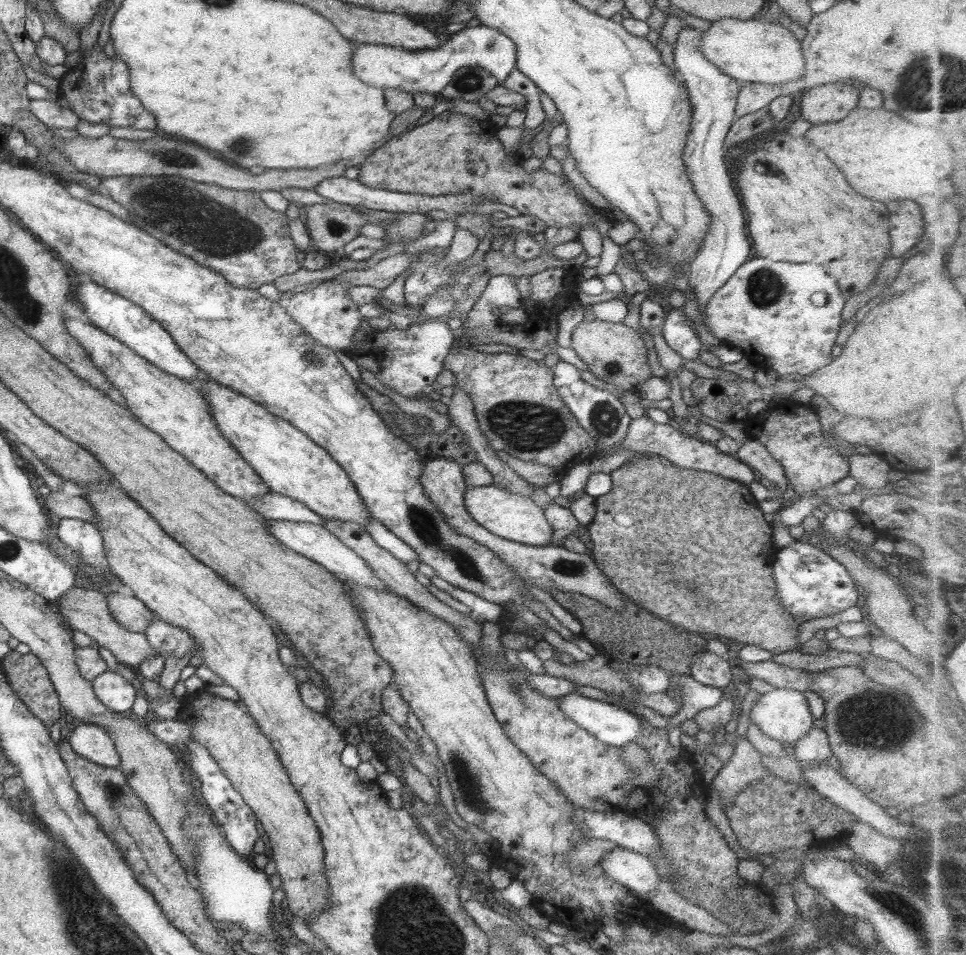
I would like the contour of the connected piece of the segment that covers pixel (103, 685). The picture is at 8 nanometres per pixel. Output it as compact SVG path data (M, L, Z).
M109 670L100 672L91 682L96 699L115 713L131 708L135 690L129 681Z

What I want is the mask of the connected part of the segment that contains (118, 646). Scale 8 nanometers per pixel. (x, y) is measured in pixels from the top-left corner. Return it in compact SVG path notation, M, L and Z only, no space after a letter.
M71 585L64 593L55 598L52 604L68 631L78 630L87 634L95 643L95 646L102 646L109 650L118 664L126 665L135 670L136 666L144 661L145 657L157 655L157 650L153 650L152 646L149 646L144 633L125 630L113 620L108 611L106 594Z

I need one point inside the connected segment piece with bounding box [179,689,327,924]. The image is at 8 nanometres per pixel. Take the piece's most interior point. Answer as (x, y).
(246, 758)

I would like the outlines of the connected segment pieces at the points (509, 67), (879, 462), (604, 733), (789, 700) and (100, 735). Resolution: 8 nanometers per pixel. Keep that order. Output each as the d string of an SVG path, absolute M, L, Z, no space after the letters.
M479 24L475 27L463 28L453 33L445 44L433 48L419 51L407 51L401 47L390 47L382 44L353 43L353 54L351 54L351 70L353 76L367 86L375 86L379 90L385 88L398 88L409 94L429 93L437 94L453 78L453 73L461 67L479 67L484 68L495 77L498 83L507 78L507 75L516 67L515 47L506 36L503 36L498 30Z
M878 455L848 456L848 475L857 482L857 488L881 488L887 482L890 466Z
M575 692L556 697L556 707L561 714L564 714L565 718L572 720L577 726L592 735L593 738L610 748L623 747L628 742L633 742L633 738L637 738L641 734L641 717L637 717L635 713L623 710L609 702L603 703L596 699L583 697Z
M772 688L759 695L752 703L749 711L749 720L769 739L777 740L782 746L792 749L797 740L803 738L812 729L815 717L808 707L802 691L790 688Z
M81 723L66 733L73 753L105 769L119 767L119 756L111 738L99 726Z

